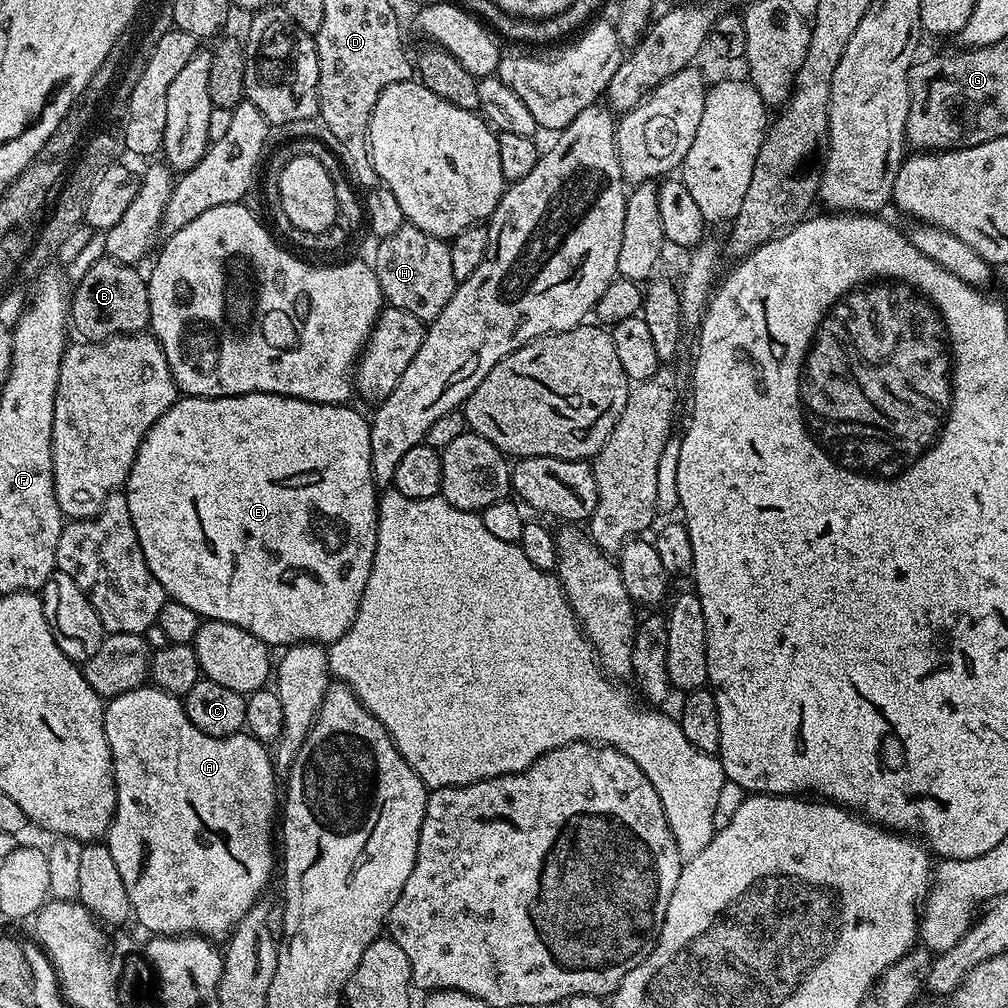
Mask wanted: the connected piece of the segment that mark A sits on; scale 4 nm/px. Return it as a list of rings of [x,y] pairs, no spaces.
[[[141,686],[121,696],[111,697],[104,706],[104,729],[106,730],[106,742],[110,746],[110,754],[112,755],[112,777],[116,783],[116,813],[113,814],[112,824],[108,827],[106,843],[110,854],[114,858],[114,863],[118,866],[118,874],[122,874],[122,886],[126,886],[126,894],[130,898],[130,906],[132,907],[131,915],[134,917],[134,920],[136,916],[137,922],[148,931],[148,934],[155,934],[157,936],[187,936],[195,934],[213,942],[223,941],[231,933],[232,929],[235,928],[236,923],[255,906],[257,900],[265,895],[264,887],[267,886],[268,879],[272,876],[272,819],[275,816],[277,819],[278,816],[278,796],[276,800],[276,779],[278,779],[278,773],[272,767],[272,757],[269,749],[261,741],[253,738],[251,734],[237,734],[223,738],[211,736],[210,734],[202,734],[202,730],[198,730],[198,726],[194,726],[194,722],[190,722],[190,718],[184,709],[183,699],[178,696],[171,696],[169,692],[164,692],[161,688],[155,686]]]

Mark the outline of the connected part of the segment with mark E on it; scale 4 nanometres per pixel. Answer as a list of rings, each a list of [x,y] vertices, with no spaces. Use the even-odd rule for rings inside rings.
[[[251,392],[241,396],[184,396],[177,399],[176,404],[170,406],[170,410],[166,410],[166,414],[162,414],[162,418],[158,418],[158,422],[154,422],[154,426],[150,426],[150,430],[142,438],[142,442],[138,446],[138,454],[134,458],[134,466],[130,470],[128,480],[122,489],[126,502],[130,506],[130,518],[134,522],[134,530],[138,534],[138,542],[142,546],[142,554],[146,558],[146,566],[152,572],[152,577],[162,585],[165,593],[171,599],[182,602],[182,606],[190,606],[190,610],[194,610],[204,620],[230,622],[250,634],[254,634],[254,638],[258,638],[263,644],[269,646],[275,646],[275,644],[287,646],[290,644],[310,643],[327,646],[338,638],[342,638],[342,634],[346,634],[346,630],[350,630],[350,626],[358,614],[358,606],[362,602],[362,594],[366,590],[366,582],[370,582],[370,570],[374,566],[374,554],[376,553],[378,489],[372,477],[372,467],[370,466],[369,423],[370,420],[367,415],[363,416],[362,413],[355,412],[352,406],[348,404],[319,404],[318,402],[299,400],[293,396],[279,396],[269,392]]]

